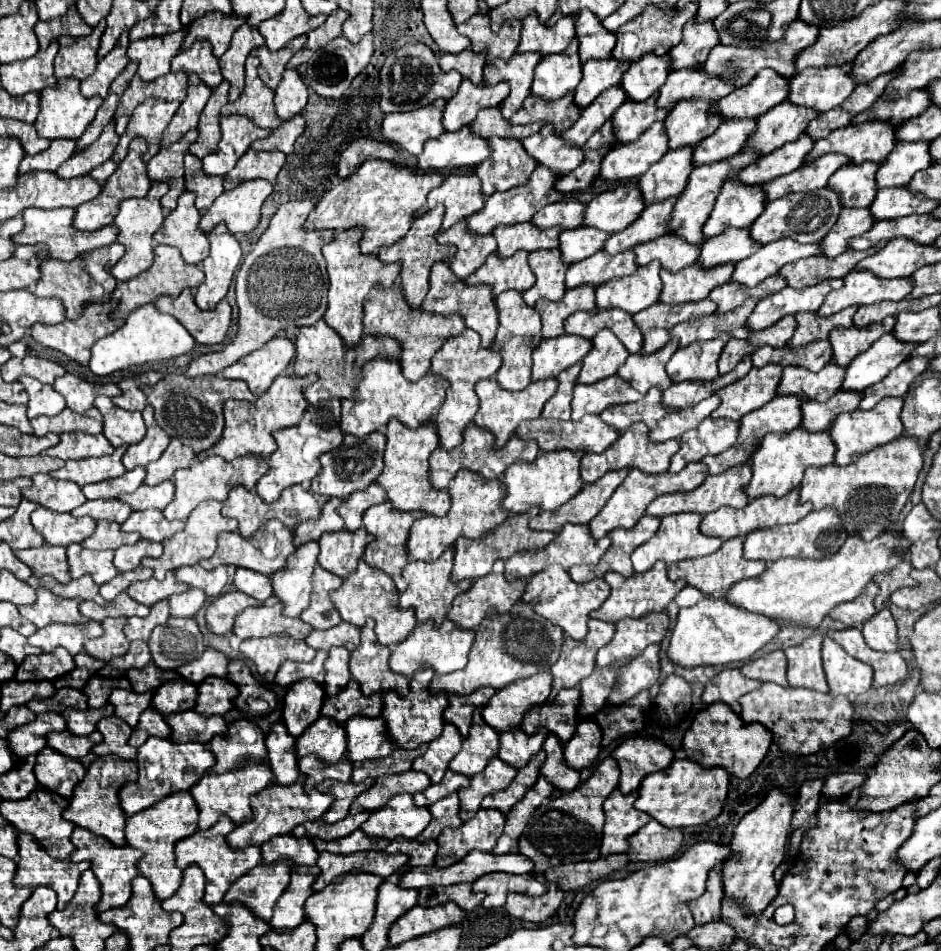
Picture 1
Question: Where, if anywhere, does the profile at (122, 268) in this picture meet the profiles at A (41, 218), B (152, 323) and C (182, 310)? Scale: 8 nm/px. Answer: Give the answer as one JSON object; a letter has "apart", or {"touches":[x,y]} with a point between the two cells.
{"A":{"touches":[117,231]},"B":"apart","C":"apart"}

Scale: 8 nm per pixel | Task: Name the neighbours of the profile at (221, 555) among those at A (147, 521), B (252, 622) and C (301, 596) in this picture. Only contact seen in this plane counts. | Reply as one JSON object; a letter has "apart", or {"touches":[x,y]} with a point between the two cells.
{"A":"apart","B":"apart","C":{"touches":[285,562]}}

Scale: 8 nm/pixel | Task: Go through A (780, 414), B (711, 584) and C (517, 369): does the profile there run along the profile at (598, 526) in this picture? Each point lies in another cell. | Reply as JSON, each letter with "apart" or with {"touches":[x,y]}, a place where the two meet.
{"A":{"touches":[705,466]},"B":"apart","C":"apart"}

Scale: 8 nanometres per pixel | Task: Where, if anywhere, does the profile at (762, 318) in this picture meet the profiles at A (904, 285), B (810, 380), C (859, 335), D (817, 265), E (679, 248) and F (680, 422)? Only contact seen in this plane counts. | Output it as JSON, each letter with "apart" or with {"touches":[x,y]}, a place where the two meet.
{"A":{"touches":[824,300]},"B":"apart","C":"apart","D":{"touches":[807,286]},"E":"apart","F":"apart"}

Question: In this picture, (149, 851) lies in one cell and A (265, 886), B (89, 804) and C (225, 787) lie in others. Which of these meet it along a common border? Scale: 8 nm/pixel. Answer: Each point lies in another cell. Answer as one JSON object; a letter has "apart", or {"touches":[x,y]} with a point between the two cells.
{"A":"apart","B":{"touches":[124,831]},"C":{"touches":[196,806]}}

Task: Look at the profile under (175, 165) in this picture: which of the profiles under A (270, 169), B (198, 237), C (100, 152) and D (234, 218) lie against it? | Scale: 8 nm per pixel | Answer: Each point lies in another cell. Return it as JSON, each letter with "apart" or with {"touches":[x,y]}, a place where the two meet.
{"A":"apart","B":{"touches":[176,203]},"C":"apart","D":"apart"}

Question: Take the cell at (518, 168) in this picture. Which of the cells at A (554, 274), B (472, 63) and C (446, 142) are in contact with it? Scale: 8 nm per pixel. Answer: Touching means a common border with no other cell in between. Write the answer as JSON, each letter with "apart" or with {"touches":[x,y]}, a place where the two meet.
{"A":"apart","B":"apart","C":{"touches":[489,154]}}

